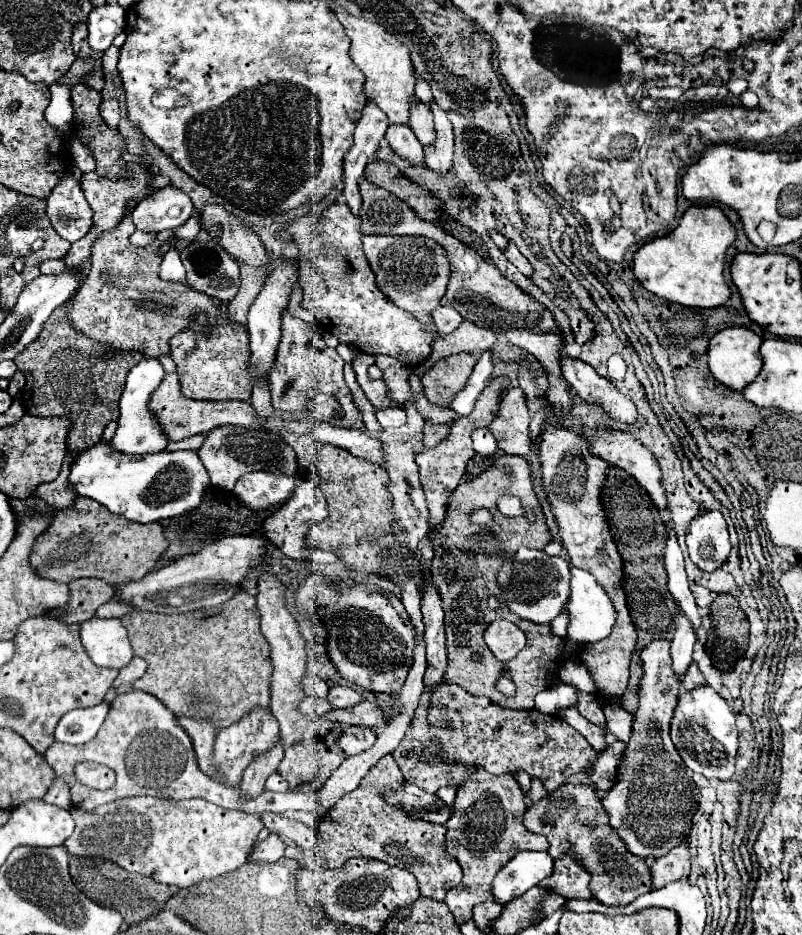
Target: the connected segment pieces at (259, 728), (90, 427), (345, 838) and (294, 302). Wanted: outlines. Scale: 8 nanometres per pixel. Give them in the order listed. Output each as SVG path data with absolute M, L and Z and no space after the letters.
M256 709L250 711L244 719L240 719L238 723L222 729L216 735L214 741L214 769L224 775L224 779L220 783L230 785L230 787L238 787L238 783L242 781L244 769L250 765L250 761L254 761L256 755L266 753L268 749L272 749L272 745L276 745L280 741L280 729L278 729L278 721L274 719L270 709Z
M54 329L40 333L40 337L14 359L26 377L22 403L28 411L40 417L68 415L70 431L66 435L66 447L70 453L100 443L104 427L120 415L118 403L128 371L144 359L138 351L116 353L110 359L104 359L104 353L108 353L106 345L98 345L74 329Z
M384 755L360 781L360 785L346 793L320 821L318 827L318 835L320 841L312 851L304 851L304 859L306 865L312 869L316 867L324 867L324 869L340 869L348 859L352 857L368 857L368 859L376 859L376 861L384 861L388 865L396 865L400 869L408 869L420 887L420 893L424 897L430 897L434 901L444 901L446 893L456 887L462 881L462 869L460 865L454 861L454 857L446 851L446 827L444 825L434 825L434 823L426 823L426 821L412 821L402 809L398 807L390 807L384 803L384 799L380 797L380 791L384 787L392 787L398 789L402 785L404 777L396 765L396 761L392 759L392 755Z
M296 283L296 287L292 289L292 299L290 299L290 303L288 303L288 309L290 309L290 313L295 317L300 319L308 318L307 322L309 325L316 324L316 319L314 319L312 312L301 307L301 299L302 289L300 289L300 283Z

